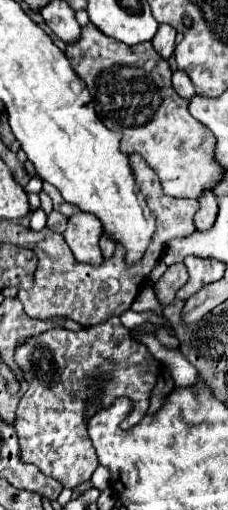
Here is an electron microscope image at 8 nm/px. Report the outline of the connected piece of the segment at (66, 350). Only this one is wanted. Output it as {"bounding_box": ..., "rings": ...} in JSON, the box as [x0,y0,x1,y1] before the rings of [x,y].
{"bounding_box":[16,317,158,489],"rings":[[[112,317],[104,323],[94,327],[84,327],[80,331],[68,329],[48,329],[34,337],[28,337],[24,343],[16,347],[16,365],[22,369],[24,379],[28,381],[28,391],[22,395],[18,409],[16,409],[16,431],[20,439],[20,461],[36,465],[44,475],[54,477],[62,483],[62,487],[74,489],[80,483],[88,481],[98,467],[96,449],[88,437],[88,417],[86,417],[86,401],[96,397],[100,401],[100,409],[110,407],[118,397],[128,397],[132,401],[132,411],[122,421],[124,429],[138,425],[148,411],[150,395],[156,385],[158,371],[154,371],[154,359],[150,357],[148,349],[134,341],[130,329],[126,329],[118,317]]]}

